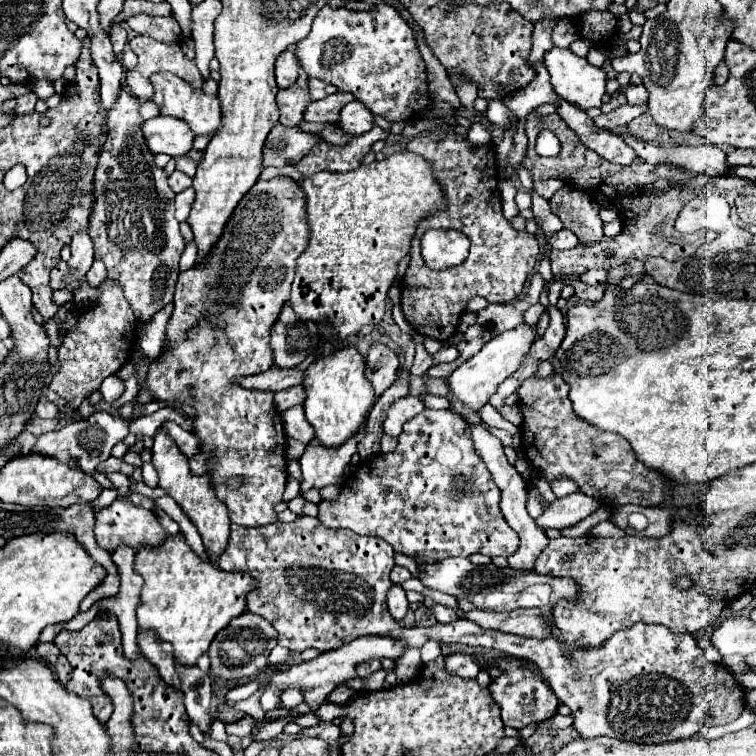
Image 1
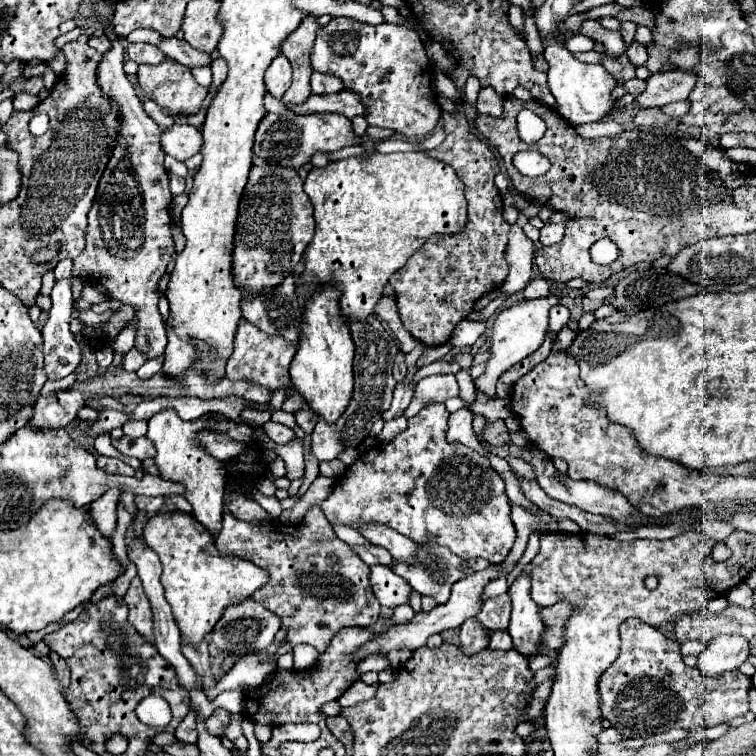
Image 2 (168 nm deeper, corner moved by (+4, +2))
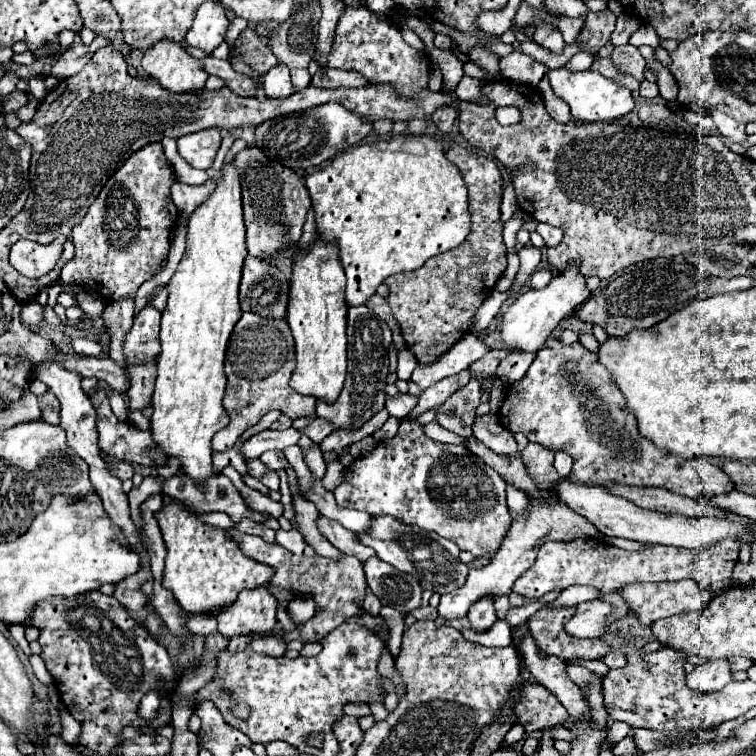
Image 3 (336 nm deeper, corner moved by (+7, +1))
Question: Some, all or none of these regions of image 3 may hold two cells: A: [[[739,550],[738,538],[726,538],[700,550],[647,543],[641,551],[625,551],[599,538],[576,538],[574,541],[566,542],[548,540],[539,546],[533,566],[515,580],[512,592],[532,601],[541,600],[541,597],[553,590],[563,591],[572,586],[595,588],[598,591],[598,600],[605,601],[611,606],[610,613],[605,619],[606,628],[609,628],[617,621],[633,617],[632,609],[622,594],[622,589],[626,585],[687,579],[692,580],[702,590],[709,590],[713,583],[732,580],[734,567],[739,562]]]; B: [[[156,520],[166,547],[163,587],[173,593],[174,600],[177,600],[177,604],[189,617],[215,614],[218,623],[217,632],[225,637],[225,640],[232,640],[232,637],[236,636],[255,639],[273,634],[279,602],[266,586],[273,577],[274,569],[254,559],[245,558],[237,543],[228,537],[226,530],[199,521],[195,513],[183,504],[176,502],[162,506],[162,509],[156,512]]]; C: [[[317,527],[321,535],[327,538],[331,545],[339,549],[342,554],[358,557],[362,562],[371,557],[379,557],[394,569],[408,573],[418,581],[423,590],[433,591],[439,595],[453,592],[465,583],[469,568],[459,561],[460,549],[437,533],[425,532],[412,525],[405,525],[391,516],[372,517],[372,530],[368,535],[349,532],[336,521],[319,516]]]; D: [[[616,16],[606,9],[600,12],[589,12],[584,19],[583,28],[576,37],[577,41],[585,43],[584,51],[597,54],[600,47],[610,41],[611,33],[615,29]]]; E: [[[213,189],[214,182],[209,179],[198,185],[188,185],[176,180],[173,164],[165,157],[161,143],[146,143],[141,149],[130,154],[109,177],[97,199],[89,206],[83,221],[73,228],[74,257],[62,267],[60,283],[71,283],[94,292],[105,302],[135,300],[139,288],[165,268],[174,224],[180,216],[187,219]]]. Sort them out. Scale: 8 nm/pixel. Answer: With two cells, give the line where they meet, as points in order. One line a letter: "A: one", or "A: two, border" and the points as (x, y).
A: one
B: two, border (265, 586), (256, 586), (242, 590), (232, 603), (215, 614)
C: two, border (359, 535), (358, 538), (371, 547), (376, 555)
D: one
E: two, border (176, 180), (169, 187), (169, 197), (179, 216)

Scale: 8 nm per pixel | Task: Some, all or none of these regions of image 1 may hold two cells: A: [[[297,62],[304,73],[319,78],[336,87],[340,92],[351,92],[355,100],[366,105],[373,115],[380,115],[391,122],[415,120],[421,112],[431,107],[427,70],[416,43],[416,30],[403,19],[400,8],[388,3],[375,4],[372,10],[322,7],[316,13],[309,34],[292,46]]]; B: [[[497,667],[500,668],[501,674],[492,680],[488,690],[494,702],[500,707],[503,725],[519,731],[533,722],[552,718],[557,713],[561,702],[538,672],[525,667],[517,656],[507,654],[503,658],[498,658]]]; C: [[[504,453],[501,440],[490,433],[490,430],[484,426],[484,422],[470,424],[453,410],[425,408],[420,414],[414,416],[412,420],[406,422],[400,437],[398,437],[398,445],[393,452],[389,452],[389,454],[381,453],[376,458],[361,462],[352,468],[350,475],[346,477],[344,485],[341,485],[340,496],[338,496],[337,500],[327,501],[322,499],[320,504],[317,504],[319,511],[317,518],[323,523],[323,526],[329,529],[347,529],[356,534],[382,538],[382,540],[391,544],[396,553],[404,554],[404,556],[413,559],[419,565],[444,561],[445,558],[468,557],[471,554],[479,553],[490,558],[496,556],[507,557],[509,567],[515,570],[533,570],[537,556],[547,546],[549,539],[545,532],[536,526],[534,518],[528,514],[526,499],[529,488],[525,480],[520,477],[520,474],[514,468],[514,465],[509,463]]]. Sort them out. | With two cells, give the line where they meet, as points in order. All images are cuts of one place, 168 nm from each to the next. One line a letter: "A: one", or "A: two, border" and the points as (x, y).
A: one
B: one
C: two, border (467, 423), (473, 449), (500, 490), (500, 512), (518, 538), (515, 551), (507, 557)

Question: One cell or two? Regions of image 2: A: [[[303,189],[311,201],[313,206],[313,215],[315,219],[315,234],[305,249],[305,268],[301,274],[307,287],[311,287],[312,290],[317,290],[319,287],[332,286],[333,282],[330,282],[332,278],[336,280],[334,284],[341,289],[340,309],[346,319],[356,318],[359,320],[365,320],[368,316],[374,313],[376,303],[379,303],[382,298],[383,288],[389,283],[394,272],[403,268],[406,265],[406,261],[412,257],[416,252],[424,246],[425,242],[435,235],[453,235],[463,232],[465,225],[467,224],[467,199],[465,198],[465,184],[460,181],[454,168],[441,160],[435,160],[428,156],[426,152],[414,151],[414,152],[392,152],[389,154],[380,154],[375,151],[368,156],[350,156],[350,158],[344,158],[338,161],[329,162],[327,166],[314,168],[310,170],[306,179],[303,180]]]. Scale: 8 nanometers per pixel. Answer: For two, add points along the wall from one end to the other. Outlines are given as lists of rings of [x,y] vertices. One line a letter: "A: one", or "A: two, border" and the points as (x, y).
A: one

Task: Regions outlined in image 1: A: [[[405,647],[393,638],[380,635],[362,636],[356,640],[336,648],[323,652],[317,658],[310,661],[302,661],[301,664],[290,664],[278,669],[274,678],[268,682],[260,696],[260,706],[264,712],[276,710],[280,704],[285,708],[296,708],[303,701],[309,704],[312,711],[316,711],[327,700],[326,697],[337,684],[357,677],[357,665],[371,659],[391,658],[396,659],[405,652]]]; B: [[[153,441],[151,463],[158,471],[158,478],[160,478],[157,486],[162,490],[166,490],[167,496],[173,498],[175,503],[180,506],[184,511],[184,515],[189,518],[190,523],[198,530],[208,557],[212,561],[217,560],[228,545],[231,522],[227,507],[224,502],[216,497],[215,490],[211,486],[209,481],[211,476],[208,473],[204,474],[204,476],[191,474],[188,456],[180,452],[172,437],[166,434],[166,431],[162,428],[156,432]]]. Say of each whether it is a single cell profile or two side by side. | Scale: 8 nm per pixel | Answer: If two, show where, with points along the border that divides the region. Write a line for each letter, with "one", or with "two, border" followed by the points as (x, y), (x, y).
A: two, border (304, 700), (297, 688), (290, 687), (281, 694), (280, 701), (282, 703)
B: one

